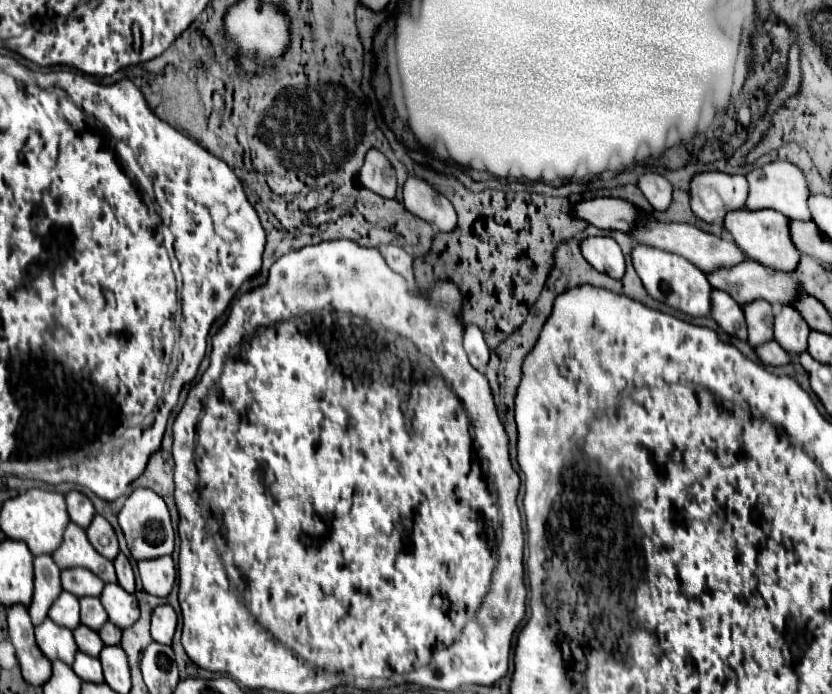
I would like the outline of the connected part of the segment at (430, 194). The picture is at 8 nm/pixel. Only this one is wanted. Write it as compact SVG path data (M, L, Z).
M410 176L402 190L404 190L402 204L408 212L420 216L424 222L436 224L440 232L452 232L452 228L456 228L456 210L430 184L426 184L416 176Z

